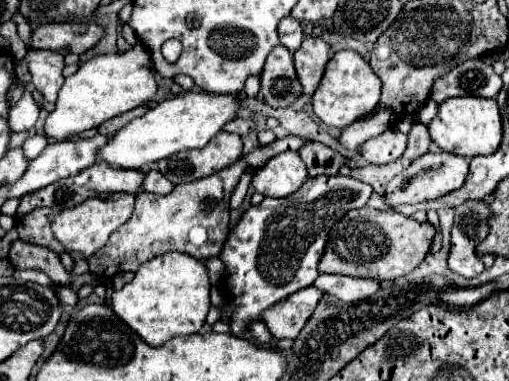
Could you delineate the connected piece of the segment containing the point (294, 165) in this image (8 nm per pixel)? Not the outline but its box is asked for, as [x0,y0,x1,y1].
[251,152,309,198]

